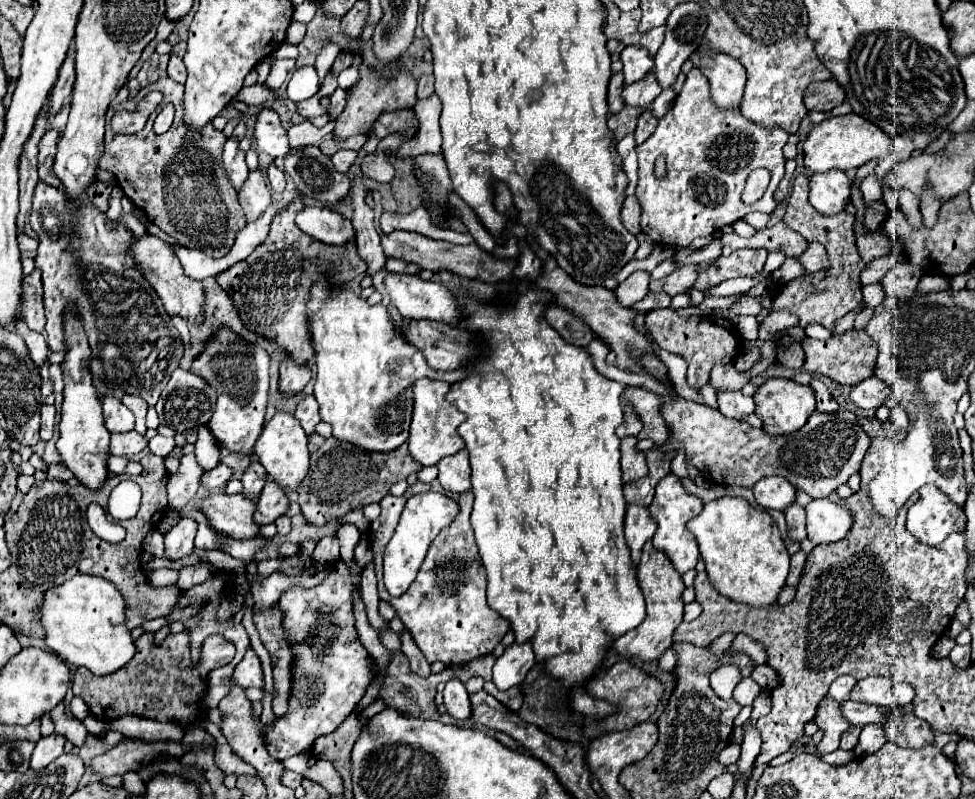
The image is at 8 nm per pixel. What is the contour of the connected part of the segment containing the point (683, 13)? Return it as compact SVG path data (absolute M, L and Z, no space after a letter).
M682 3L678 5L670 17L668 17L668 29L666 29L666 39L662 43L662 47L658 49L658 55L654 57L654 75L658 79L658 85L662 87L662 93L654 99L650 111L656 119L662 119L662 115L666 115L672 107L672 101L676 97L672 85L676 83L676 77L680 73L680 67L682 63L698 49L700 45L700 39L706 31L706 25L708 25L708 19L706 19L706 13L702 11L702 7L698 3Z

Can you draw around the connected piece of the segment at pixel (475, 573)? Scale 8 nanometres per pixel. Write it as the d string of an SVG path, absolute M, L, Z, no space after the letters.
M435 479L428 485L418 481L416 485L408 487L408 491L402 497L386 495L380 501L382 507L380 517L370 523L370 543L374 551L374 563L378 565L378 553L384 553L388 539L394 535L394 529L398 525L398 519L408 497L428 491L442 493L453 499L460 507L460 513L446 529L440 531L436 541L430 545L430 551L420 567L414 585L410 585L410 589L400 597L388 597L388 603L396 609L398 617L412 633L416 645L420 647L428 663L440 661L448 667L464 665L476 657L492 653L494 647L502 641L502 637L510 629L510 621L502 619L494 609L490 609L486 601L486 573L480 563L472 527L468 523L472 513L472 493L447 492L438 479Z

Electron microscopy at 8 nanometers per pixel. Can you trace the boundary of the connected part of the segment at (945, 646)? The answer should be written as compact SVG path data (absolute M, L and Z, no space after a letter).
M946 635L940 637L938 643L934 645L934 657L938 657L938 659L940 659L940 657L948 657L948 653L952 651L954 645L956 645L956 643L954 643L952 637L946 637Z

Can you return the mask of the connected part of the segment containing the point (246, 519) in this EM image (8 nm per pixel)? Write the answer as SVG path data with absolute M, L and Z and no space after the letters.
M214 493L200 501L202 511L210 517L210 525L232 539L256 537L260 525L254 523L256 501L240 495Z

